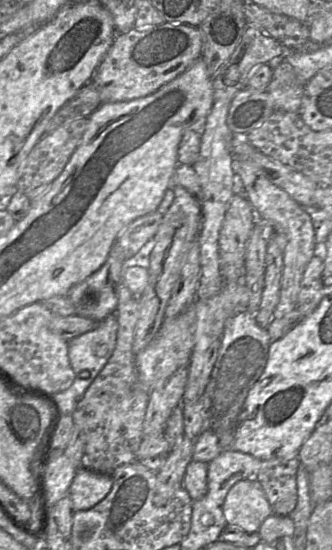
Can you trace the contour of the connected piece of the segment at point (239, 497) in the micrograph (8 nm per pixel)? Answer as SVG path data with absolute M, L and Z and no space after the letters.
M246 478L229 490L223 504L223 513L227 524L248 532L258 532L273 511L260 482L256 478Z

